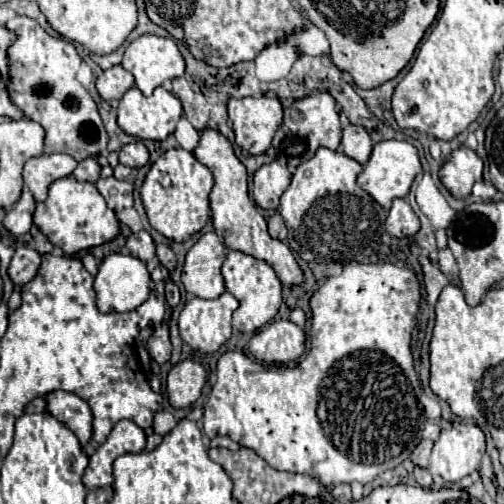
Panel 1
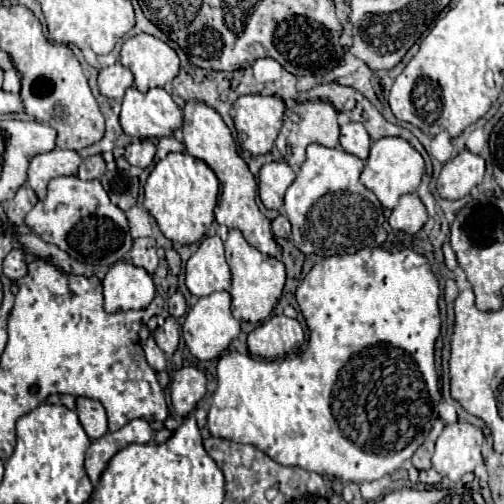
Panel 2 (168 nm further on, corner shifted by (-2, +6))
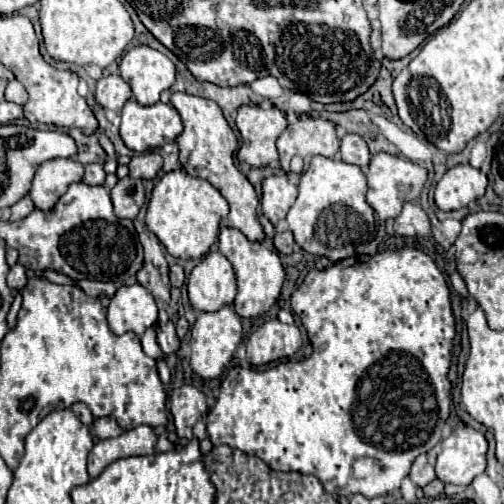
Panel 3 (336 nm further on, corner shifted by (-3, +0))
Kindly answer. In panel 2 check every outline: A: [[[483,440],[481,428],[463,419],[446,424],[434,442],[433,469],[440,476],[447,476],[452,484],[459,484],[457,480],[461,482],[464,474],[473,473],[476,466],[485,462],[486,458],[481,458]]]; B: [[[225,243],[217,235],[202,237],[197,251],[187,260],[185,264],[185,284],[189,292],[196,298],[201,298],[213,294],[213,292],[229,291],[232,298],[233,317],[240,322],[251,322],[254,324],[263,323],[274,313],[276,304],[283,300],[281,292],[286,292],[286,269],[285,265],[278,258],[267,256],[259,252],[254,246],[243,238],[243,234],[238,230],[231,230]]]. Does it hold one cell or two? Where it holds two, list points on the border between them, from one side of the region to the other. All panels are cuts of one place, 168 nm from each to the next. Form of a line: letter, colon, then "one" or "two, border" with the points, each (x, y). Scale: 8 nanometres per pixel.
A: one
B: two, border (224, 243), (223, 253), (229, 268), (231, 281), (229, 290)

